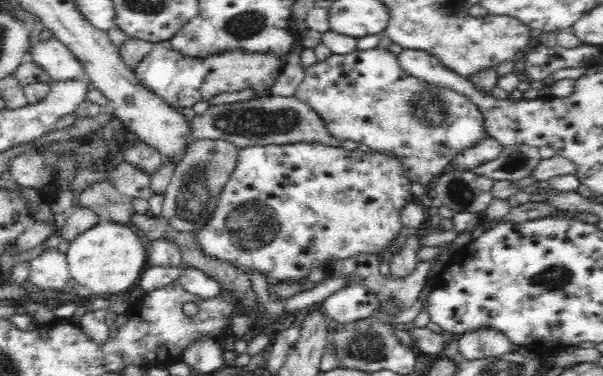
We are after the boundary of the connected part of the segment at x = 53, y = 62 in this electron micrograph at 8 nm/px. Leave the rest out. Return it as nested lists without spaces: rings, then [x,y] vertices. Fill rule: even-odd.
[[[55,36],[31,46],[28,59],[36,63],[51,79],[84,79],[83,64]]]

